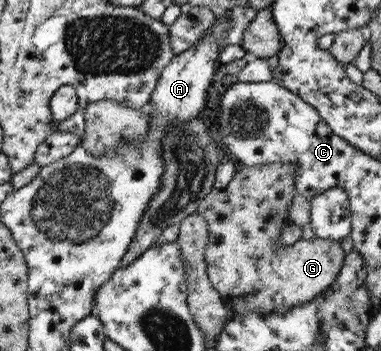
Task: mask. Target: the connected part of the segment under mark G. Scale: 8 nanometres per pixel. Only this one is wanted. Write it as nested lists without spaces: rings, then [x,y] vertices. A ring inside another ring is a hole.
[[[291,164],[239,167],[227,188],[212,188],[197,209],[196,213],[205,218],[209,229],[204,254],[209,280],[234,314],[247,311],[286,313],[292,306],[308,303],[322,293],[343,266],[346,252],[339,241],[314,237],[310,240],[301,238],[293,244],[280,244],[280,230],[285,223],[290,223],[288,206],[296,195],[297,176],[297,168]]]

